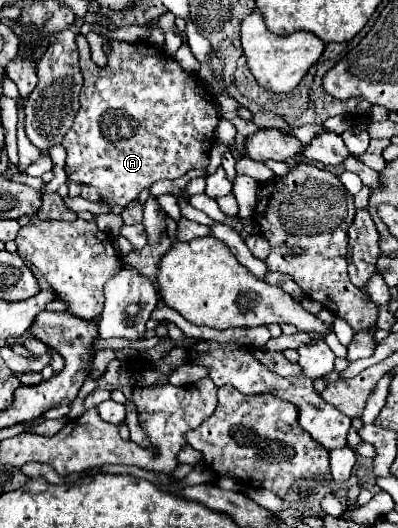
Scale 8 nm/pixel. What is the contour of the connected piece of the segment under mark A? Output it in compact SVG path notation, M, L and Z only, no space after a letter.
M82 34L78 36L84 86L80 92L78 118L62 140L62 146L68 152L64 170L68 180L96 186L104 204L118 204L124 208L156 180L176 180L190 170L204 170L210 162L210 148L220 114L214 96L206 90L198 76L184 72L174 58L162 54L154 44L122 42L114 38L106 38L106 44L110 46L108 66L100 68L90 58L88 40Z

